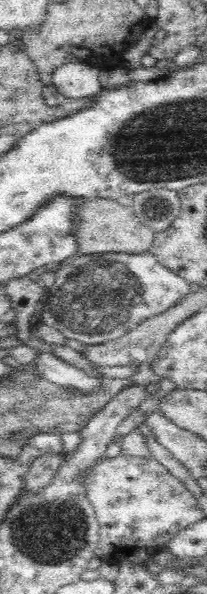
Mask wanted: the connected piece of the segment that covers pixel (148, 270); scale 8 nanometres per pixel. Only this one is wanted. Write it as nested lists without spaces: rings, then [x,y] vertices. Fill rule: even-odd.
[[[149,250],[141,253],[108,252],[99,255],[74,256],[68,264],[56,272],[54,283],[41,301],[43,322],[62,332],[64,336],[79,340],[87,346],[105,344],[134,331],[144,320],[157,316],[189,294],[189,283],[159,264],[158,258]]]

